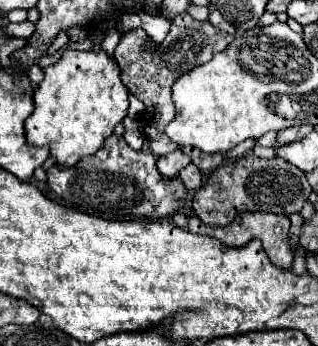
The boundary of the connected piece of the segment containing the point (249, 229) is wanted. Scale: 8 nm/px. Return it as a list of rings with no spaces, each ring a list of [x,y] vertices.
[[[243,213],[239,215],[231,225],[227,227],[207,227],[203,225],[197,217],[189,217],[189,225],[187,225],[187,231],[191,233],[199,233],[199,235],[207,235],[207,237],[213,237],[213,239],[219,239],[223,245],[229,245],[229,247],[243,247],[247,245],[249,241],[253,239],[259,239],[263,243],[263,249],[269,257],[269,261],[279,267],[279,269],[291,269],[293,265],[293,253],[291,253],[291,247],[289,247],[289,219],[285,215],[275,215],[275,213]]]

